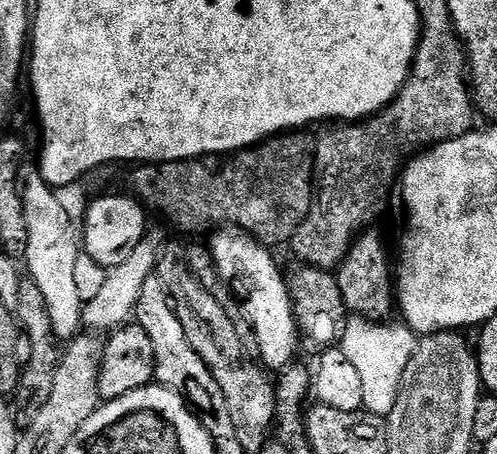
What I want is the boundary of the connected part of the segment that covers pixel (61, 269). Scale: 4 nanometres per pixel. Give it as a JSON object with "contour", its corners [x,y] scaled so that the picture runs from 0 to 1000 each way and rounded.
{"contour":[[[52,377],[42,396],[42,434],[54,471],[54,511],[62,515],[62,533],[54,537],[54,559],[46,566],[46,581],[58,588],[56,615],[70,630],[78,630],[78,648],[87,648],[87,661],[95,665],[95,687],[103,692],[107,731],[117,751],[137,753],[165,729],[163,692],[167,665],[159,656],[159,637],[151,623],[151,568],[159,559],[159,511],[151,504],[151,489],[127,463],[115,425],[97,401],[82,390],[80,377]]]}

